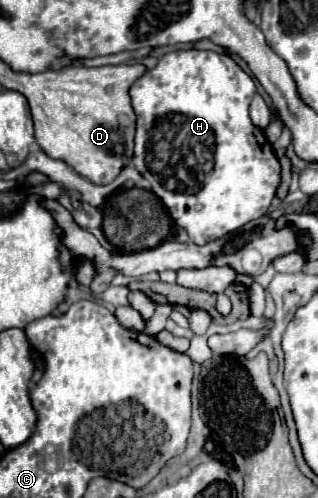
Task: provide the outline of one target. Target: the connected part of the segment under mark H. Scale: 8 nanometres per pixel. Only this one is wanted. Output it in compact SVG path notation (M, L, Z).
M174 50L168 52L160 58L158 66L154 70L148 70L134 86L130 88L130 98L134 112L138 116L138 126L136 126L136 146L134 146L134 160L132 164L136 170L152 184L152 192L164 202L170 218L174 220L176 226L184 228L190 236L190 240L198 246L212 242L214 238L224 238L226 234L242 228L244 224L264 216L270 208L272 198L276 196L276 190L280 186L280 162L272 150L272 144L266 140L263 130L256 128L248 116L248 106L252 102L252 96L256 94L256 82L252 76L248 76L228 54L218 54L218 52L204 52L204 50Z

